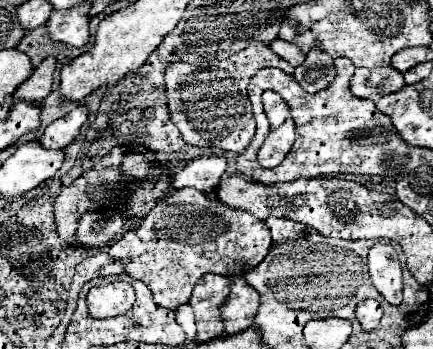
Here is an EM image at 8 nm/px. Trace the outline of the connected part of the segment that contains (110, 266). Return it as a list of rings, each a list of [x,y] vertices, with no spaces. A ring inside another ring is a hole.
[[[96,250],[92,256],[84,258],[76,266],[76,274],[72,278],[72,284],[68,290],[68,300],[66,300],[68,310],[64,312],[64,316],[72,316],[72,312],[76,308],[78,292],[80,292],[84,282],[92,280],[94,276],[108,276],[108,274],[120,274],[120,272],[124,272],[124,262],[110,258],[108,252],[104,252],[104,250]]]

